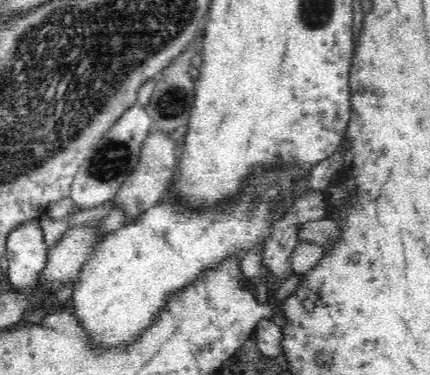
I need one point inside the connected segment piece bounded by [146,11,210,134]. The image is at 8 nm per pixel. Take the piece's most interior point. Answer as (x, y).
(169, 108)

